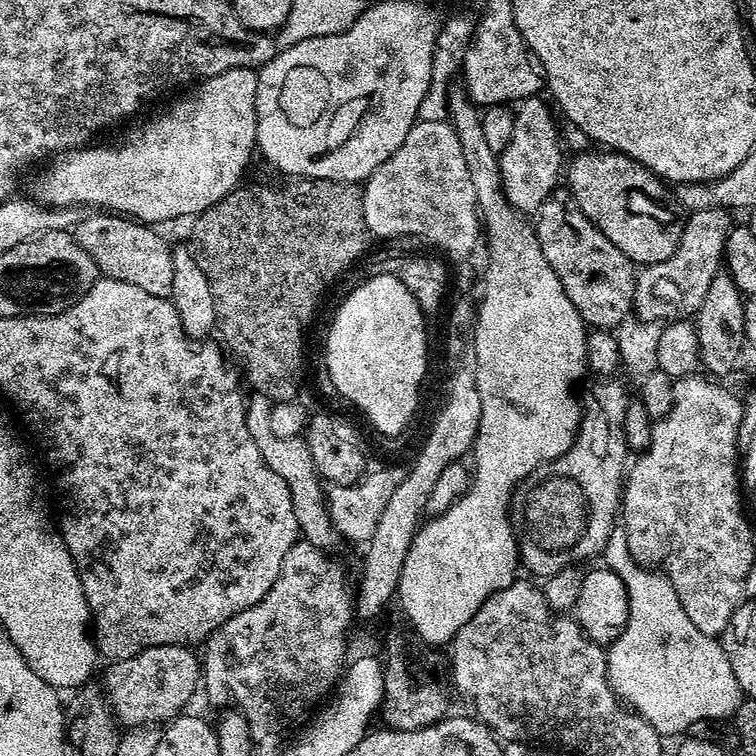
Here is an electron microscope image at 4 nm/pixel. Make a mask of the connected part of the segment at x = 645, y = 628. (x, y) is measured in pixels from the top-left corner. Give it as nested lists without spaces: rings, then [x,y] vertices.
[[[623,527],[612,529],[602,553],[602,564],[618,574],[618,578],[622,578],[628,587],[628,625],[619,639],[613,641],[607,649],[608,680],[621,701],[626,702],[631,711],[646,718],[646,722],[650,722],[650,726],[654,726],[654,730],[658,730],[664,738],[669,738],[675,732],[686,731],[699,720],[731,717],[742,702],[742,693],[734,678],[734,670],[730,670],[723,643],[702,634],[702,630],[698,630],[698,626],[694,626],[694,622],[686,618],[686,610],[682,610],[682,602],[668,579],[659,571],[640,564],[633,558],[628,545],[628,533]]]

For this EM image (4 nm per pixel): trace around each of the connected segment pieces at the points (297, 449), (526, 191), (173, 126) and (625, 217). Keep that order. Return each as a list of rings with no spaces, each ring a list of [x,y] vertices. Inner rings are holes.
[[[253,391],[246,400],[246,430],[250,430],[250,438],[254,438],[258,454],[262,454],[266,466],[270,466],[270,470],[274,470],[274,474],[286,482],[290,490],[290,502],[294,502],[294,518],[298,518],[301,537],[314,546],[333,550],[342,544],[342,537],[328,513],[325,481],[314,466],[314,458],[310,458],[310,446],[304,436],[282,438],[270,427],[272,405],[273,401],[267,396]]]
[[[537,94],[519,101],[514,112],[513,134],[510,135],[510,142],[498,154],[504,193],[510,206],[521,214],[539,213],[540,207],[557,191],[556,183],[559,180],[561,183],[562,169],[566,164],[562,128],[561,125],[556,125],[557,113],[553,105],[547,99],[544,101],[542,97],[543,95]]]
[[[230,68],[225,72],[222,72],[220,74],[214,74],[213,76],[208,77],[207,80],[199,81],[199,83],[195,85],[195,88],[196,96],[184,96],[181,98],[181,100],[174,101],[173,104],[165,110],[165,112],[160,112],[157,114],[157,116],[150,117],[149,120],[141,126],[141,128],[130,129],[129,132],[125,134],[124,141],[122,141],[121,144],[112,144],[109,146],[109,148],[92,148],[93,146],[81,146],[78,148],[73,148],[63,154],[57,155],[55,159],[53,159],[56,161],[54,161],[53,164],[50,165],[49,168],[46,169],[40,177],[37,178],[36,193],[34,193],[35,199],[39,201],[39,203],[50,208],[74,208],[77,206],[85,206],[84,204],[92,204],[88,206],[95,206],[97,209],[100,210],[107,210],[109,212],[123,214],[131,219],[141,221],[149,226],[159,225],[159,220],[176,220],[179,218],[179,216],[189,216],[189,218],[192,218],[195,217],[197,214],[206,211],[209,206],[211,206],[214,202],[218,202],[219,200],[221,200],[226,194],[230,194],[232,192],[232,189],[237,187],[237,185],[241,183],[240,175],[243,174],[244,167],[247,166],[248,159],[251,158],[252,152],[254,156],[254,149],[256,148],[256,107],[254,106],[254,98],[256,97],[256,72],[250,68]]]
[[[584,150],[571,157],[566,168],[566,185],[576,205],[630,258],[633,264],[643,266],[666,262],[684,233],[686,213],[677,202],[669,185],[655,176],[646,165],[634,158],[611,150]]]

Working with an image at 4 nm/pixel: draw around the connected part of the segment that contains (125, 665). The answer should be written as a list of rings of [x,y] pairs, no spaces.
[[[182,644],[150,646],[142,654],[109,663],[102,687],[117,725],[125,729],[160,726],[181,715],[202,684],[202,660],[192,652],[191,647]]]

